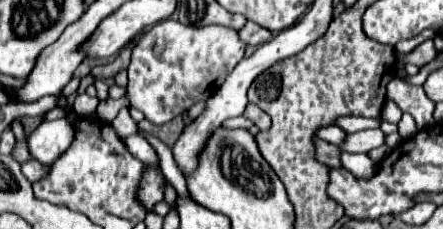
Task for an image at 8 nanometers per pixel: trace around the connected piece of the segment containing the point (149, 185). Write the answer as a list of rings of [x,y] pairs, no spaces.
[[[147,167],[143,173],[143,181],[141,181],[141,189],[139,189],[139,199],[141,203],[147,207],[147,211],[151,211],[151,207],[163,199],[163,181],[165,177],[161,173],[157,173],[155,169]]]

